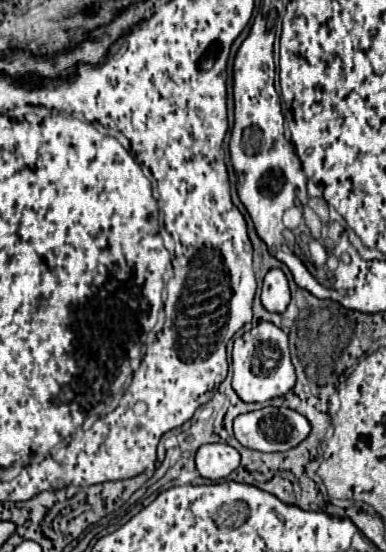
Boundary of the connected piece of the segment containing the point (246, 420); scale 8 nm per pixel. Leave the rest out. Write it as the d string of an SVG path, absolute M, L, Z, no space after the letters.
M263 407L259 411L249 411L245 415L237 415L237 419L233 421L233 431L235 431L235 439L249 447L249 449L257 449L257 451L269 451L269 453L275 453L275 451L287 451L287 449L293 449L297 447L311 431L311 425L309 421L289 409L289 407Z

